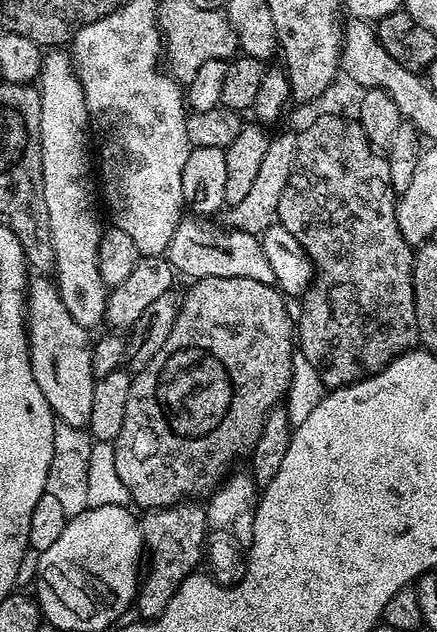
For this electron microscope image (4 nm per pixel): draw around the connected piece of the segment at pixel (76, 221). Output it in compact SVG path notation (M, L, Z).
M64 50L49 52L52 53L43 57L40 66L38 87L42 106L42 182L46 190L46 211L50 213L50 230L56 254L54 283L74 320L84 329L92 330L95 324L105 323L104 311L110 289L102 282L102 274L98 274L102 212L98 207L98 188L94 183L94 160L88 157L90 121L84 91L71 55Z

